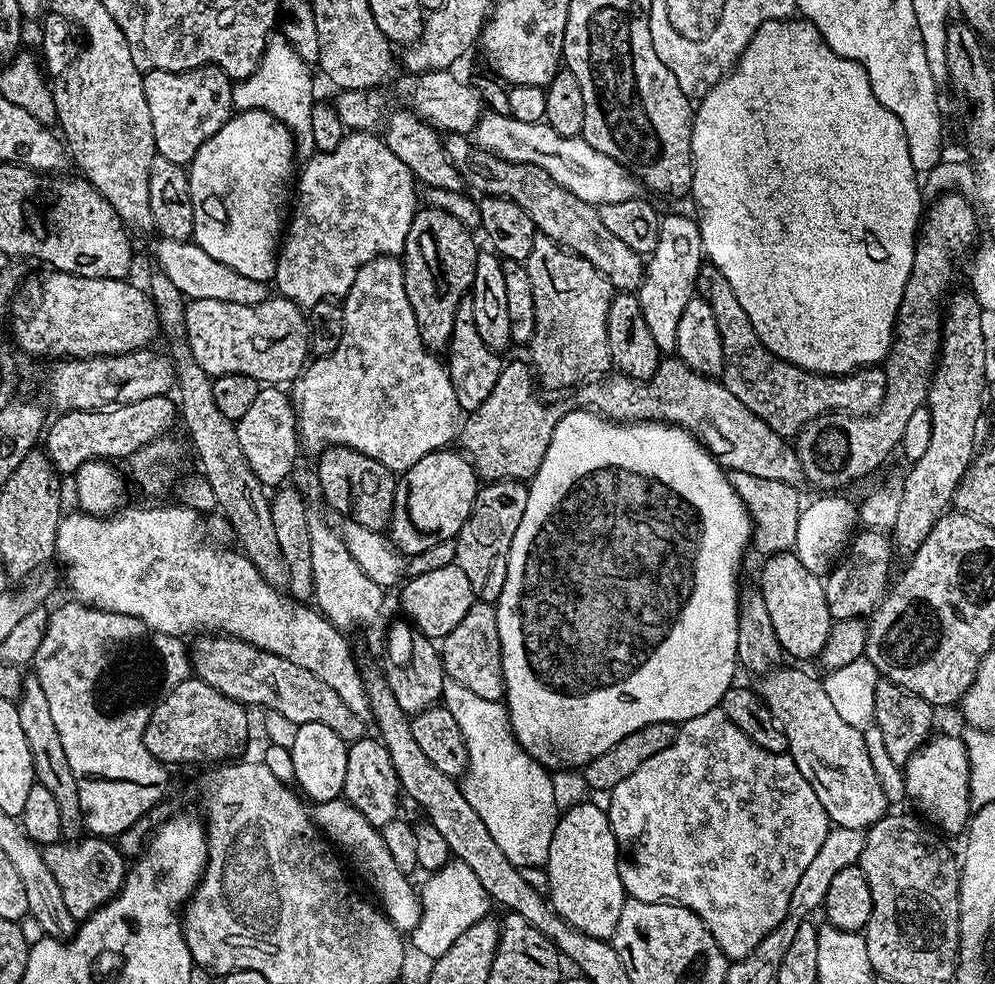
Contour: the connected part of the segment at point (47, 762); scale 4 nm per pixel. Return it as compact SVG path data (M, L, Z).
M35 674L23 677L20 698L15 701L15 705L18 710L18 722L22 722L22 734L26 734L26 746L30 746L30 758L36 771L35 783L46 786L46 790L50 790L50 798L54 798L54 806L58 806L64 836L79 837L82 832L82 821L78 806L78 782L74 782L70 761L66 758L66 750L62 747L60 735L50 715L46 693L42 691L42 682L38 682Z

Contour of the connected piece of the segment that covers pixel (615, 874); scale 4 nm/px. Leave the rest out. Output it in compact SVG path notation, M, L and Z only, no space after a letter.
M576 804L568 813L561 815L556 822L556 829L554 830L554 838L550 842L550 854L548 855L548 863L546 865L546 871L548 871L548 892L546 888L546 896L552 905L552 909L555 910L564 921L570 926L576 928L582 934L588 934L599 940L611 941L614 930L618 926L618 918L622 915L622 906L626 899L626 893L622 886L622 878L620 877L620 861L622 857L620 854L620 848L616 845L616 839L614 838L614 830L610 826L608 821L608 813L603 807L600 808L596 804Z

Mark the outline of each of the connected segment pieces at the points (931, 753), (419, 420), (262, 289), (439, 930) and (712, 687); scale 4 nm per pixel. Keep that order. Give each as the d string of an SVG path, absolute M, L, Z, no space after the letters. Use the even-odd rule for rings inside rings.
M935 735L916 751L904 769L905 795L916 802L939 831L961 835L972 813L969 758L961 737Z
M379 256L370 262L366 262L358 270L354 282L350 286L348 295L343 297L342 307L344 310L344 329L342 330L342 342L338 342L338 350L334 350L329 356L322 356L313 359L305 367L298 383L295 385L294 407L296 409L296 427L298 429L298 440L308 452L319 454L329 446L339 446L341 448L353 448L386 466L394 474L402 474L418 458L426 454L443 449L448 440L448 436L455 437L458 432L458 417L461 415L458 406L458 398L454 398L454 386L448 377L447 367L440 364L435 355L429 352L418 334L418 324L414 322L414 312L410 306L410 298L406 298L406 286L404 285L404 265L397 257Z
M188 240L159 241L156 248L156 260L164 271L164 276L189 301L214 298L218 302L234 302L238 306L255 306L269 299L269 285L262 280L246 278L246 274L238 274L238 270L230 270L230 266L222 266L216 258L210 258L206 250L202 250L194 242Z
M455 858L425 880L428 881L425 882L424 889L421 887L418 892L420 921L410 933L410 944L427 958L435 958L446 954L446 950L450 950L450 946L454 946L454 942L458 942L458 938L466 934L470 926L474 926L474 922L489 915L490 901L486 890L482 890L482 882L474 878L474 870Z
M568 412L559 417L556 428L552 431L552 441L542 458L542 466L538 466L535 476L528 484L528 497L526 498L526 514L522 514L522 522L518 522L518 534L514 534L514 542L510 546L510 562L506 570L506 586L502 586L500 599L494 607L498 618L498 642L502 654L502 674L504 675L504 700L508 709L508 721L512 723L512 734L516 737L524 751L533 756L536 761L543 764L549 770L555 770L561 764L564 768L583 769L584 765L590 763L594 758L606 754L610 746L622 742L626 734L634 734L634 730L642 730L642 726L650 726L650 722L662 722L670 720L683 722L690 718L698 718L698 714L706 714L711 708L719 708L720 699L726 694L728 688L733 687L732 680L738 673L736 663L736 651L738 650L738 610L740 601L738 599L738 587L736 588L736 571L740 568L740 559L744 551L750 548L752 539L752 519L748 515L748 508L739 494L732 488L725 469L721 468L719 462L704 449L704 445L689 434L685 428L678 428L674 424L662 424L659 422L617 422L609 420L603 414L595 416L592 412Z

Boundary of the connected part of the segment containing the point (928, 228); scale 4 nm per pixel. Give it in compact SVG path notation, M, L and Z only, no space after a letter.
M949 191L933 199L932 209L929 212L927 209L923 217L922 227L916 237L910 278L906 278L906 290L902 290L902 302L898 306L896 331L892 334L888 355L882 361L886 374L886 394L878 410L869 416L854 416L851 412L827 412L825 416L811 420L802 431L796 433L794 447L802 462L807 483L817 484L822 488L820 490L844 490L840 488L870 475L892 451L900 448L902 434L914 410L927 405L932 371L936 369L940 354L942 305L946 293L953 287L952 275L956 272L952 259L956 252L963 248L971 249L977 243L978 212L974 204L972 209L968 200L971 199L967 195Z

